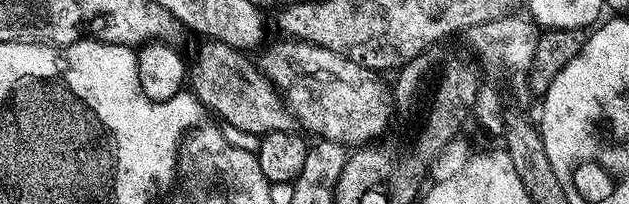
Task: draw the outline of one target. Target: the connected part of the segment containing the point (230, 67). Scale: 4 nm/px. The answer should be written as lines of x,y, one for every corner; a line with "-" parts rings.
220,40
202,41
203,45
195,52
195,57
189,60
189,92
204,109
207,108
215,116
220,116
231,128
239,132
248,132
254,138
262,137
265,132
290,132
296,127
297,121
287,111
276,89
270,80
259,71
254,63
246,60
246,55
240,54
228,44

